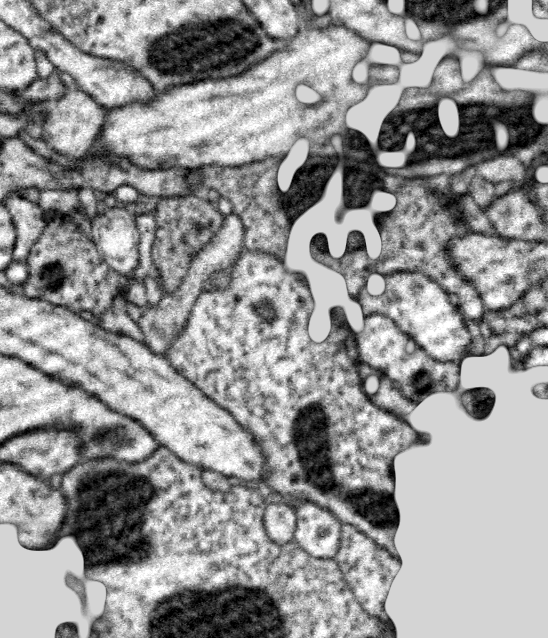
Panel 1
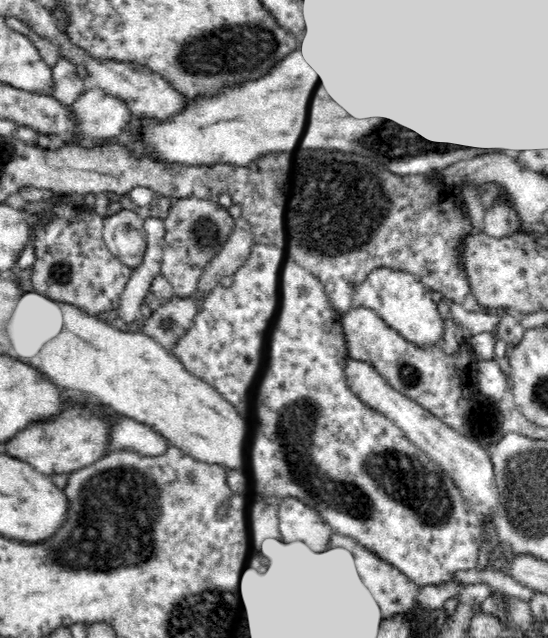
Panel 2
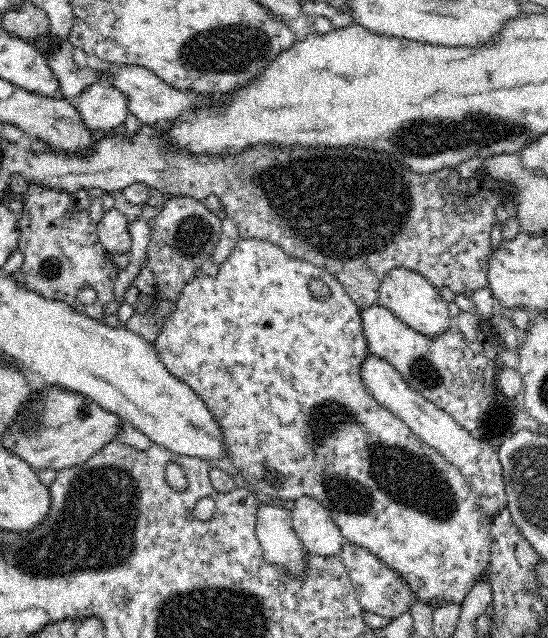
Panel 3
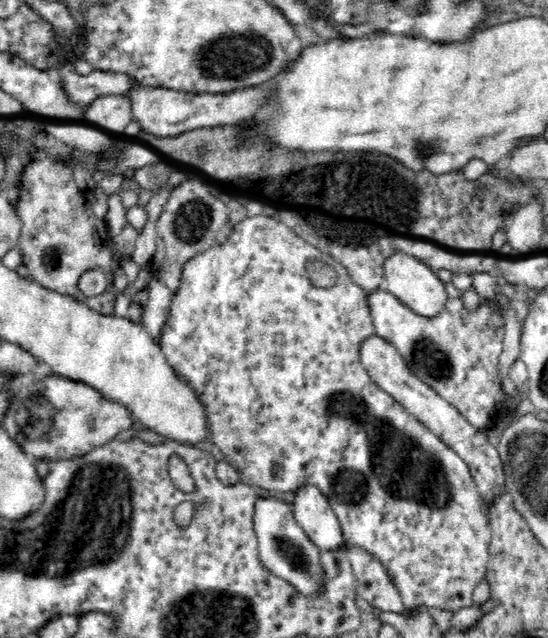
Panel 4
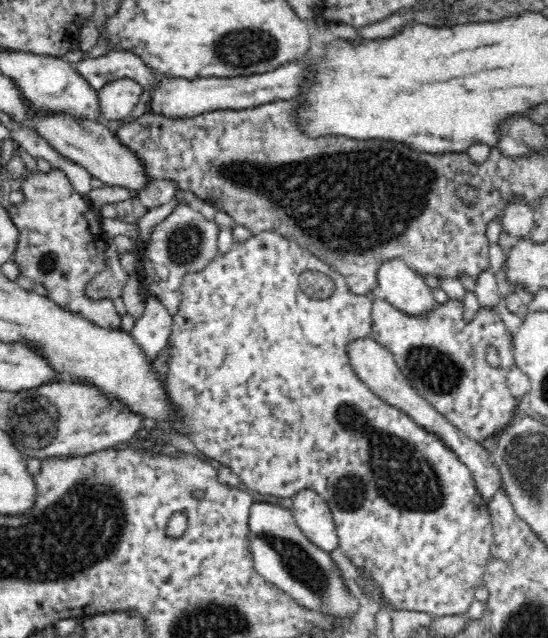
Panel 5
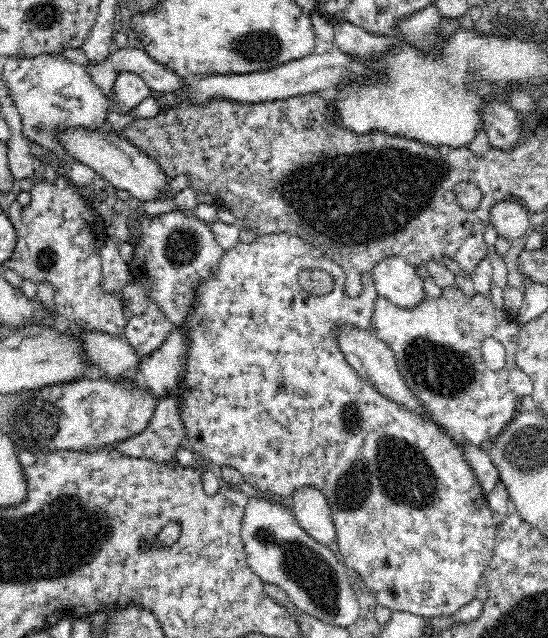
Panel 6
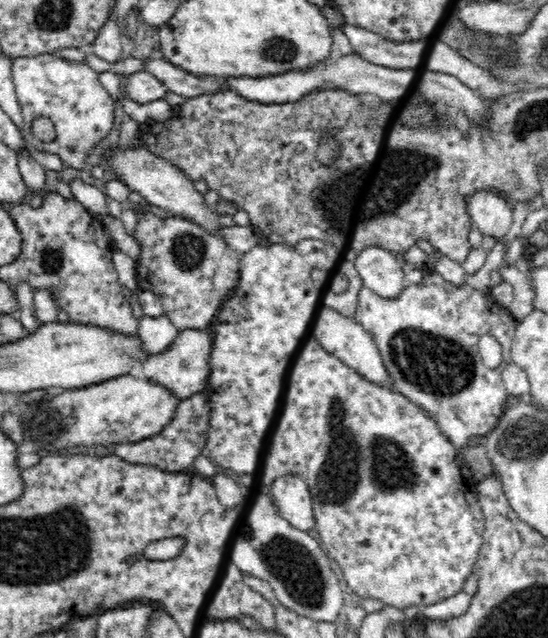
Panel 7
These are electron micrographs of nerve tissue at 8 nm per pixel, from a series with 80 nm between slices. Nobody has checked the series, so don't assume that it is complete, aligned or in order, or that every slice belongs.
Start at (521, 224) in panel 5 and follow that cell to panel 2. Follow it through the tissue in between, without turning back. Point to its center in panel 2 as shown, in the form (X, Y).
(529, 192)

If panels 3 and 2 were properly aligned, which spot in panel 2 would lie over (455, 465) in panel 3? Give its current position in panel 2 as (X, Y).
(444, 464)

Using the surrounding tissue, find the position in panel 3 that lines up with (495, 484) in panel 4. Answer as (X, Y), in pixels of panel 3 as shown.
(494, 490)

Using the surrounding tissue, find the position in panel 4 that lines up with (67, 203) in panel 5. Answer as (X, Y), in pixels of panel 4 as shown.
(69, 192)

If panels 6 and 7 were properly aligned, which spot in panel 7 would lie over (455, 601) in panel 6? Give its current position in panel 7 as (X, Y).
(443, 596)

